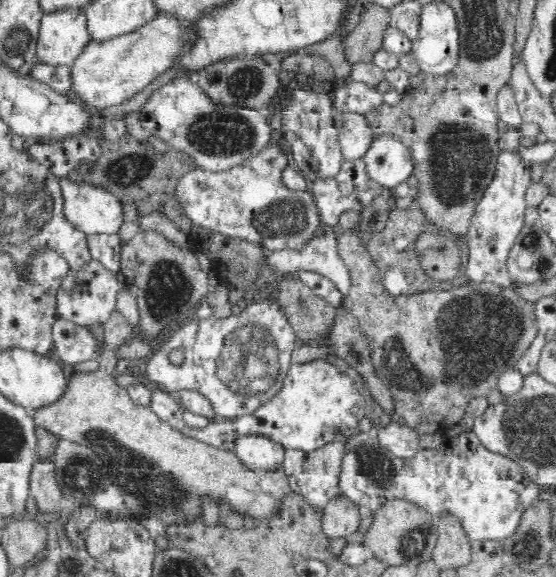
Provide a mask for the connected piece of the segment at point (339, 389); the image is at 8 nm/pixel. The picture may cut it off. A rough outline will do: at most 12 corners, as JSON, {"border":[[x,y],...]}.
{"border":[[333,362],[291,365],[248,416],[191,428],[148,382],[154,414],[209,445],[261,433],[309,452],[357,436],[355,382]]}

